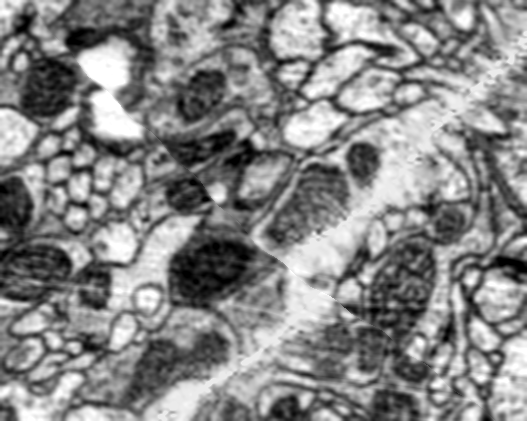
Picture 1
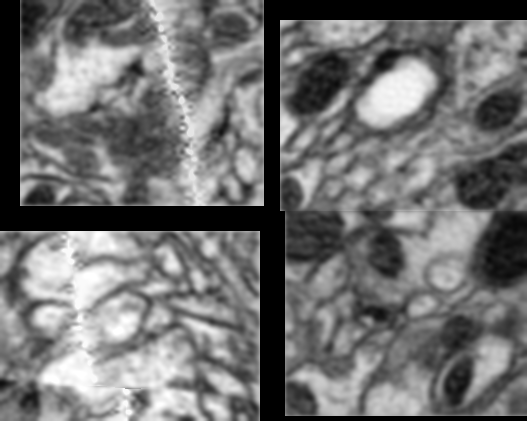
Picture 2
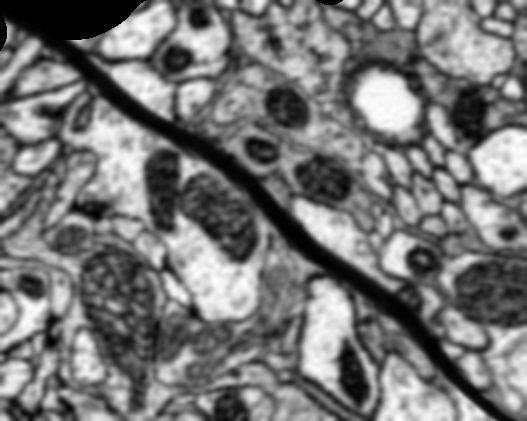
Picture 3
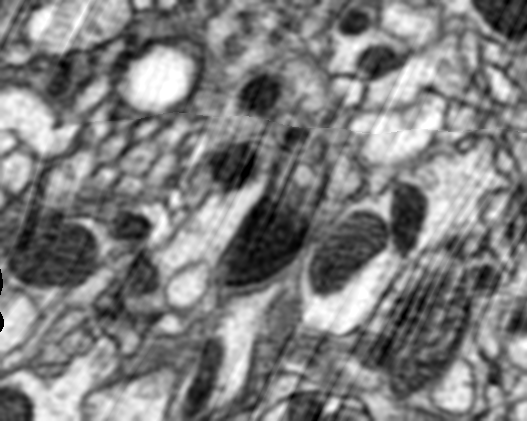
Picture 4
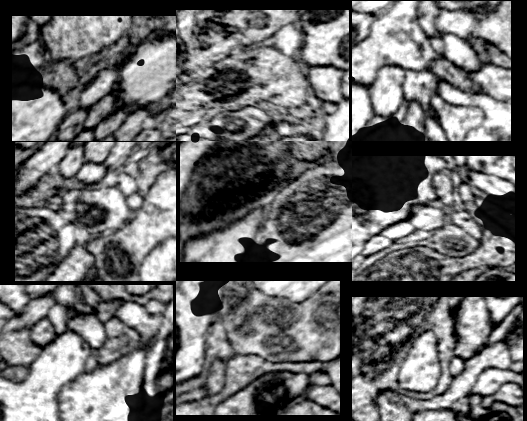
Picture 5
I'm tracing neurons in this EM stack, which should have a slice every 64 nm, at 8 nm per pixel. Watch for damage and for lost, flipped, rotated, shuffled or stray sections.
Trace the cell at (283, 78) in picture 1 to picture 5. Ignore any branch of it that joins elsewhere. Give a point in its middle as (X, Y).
(328, 83)

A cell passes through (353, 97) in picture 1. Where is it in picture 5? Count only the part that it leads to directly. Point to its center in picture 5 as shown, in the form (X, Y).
(387, 94)

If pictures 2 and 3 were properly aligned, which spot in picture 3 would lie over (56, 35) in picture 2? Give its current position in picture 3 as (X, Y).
(261, 239)

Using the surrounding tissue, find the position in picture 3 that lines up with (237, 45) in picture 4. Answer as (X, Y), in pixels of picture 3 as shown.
(310, 56)

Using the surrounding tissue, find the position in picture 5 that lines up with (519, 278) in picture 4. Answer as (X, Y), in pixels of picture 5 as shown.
(490, 247)

